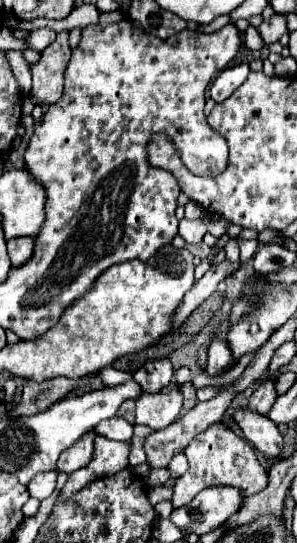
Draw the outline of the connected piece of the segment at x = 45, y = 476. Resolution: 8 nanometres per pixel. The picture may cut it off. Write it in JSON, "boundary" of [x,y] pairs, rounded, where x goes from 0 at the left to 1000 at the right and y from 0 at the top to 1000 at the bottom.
{"boundary":[[[141,869],[141,873],[114,877],[94,891],[101,910],[128,921],[155,921],[162,913],[175,913],[189,902],[189,877],[195,877],[189,869]]]}

